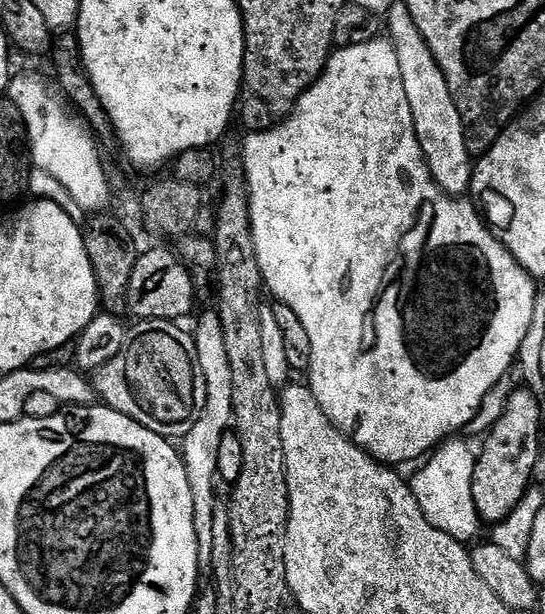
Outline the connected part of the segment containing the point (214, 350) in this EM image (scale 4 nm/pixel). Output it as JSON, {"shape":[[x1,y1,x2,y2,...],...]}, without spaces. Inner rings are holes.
{"shape":[[216,312,205,314,197,322,197,330,192,331,193,343,199,356,199,368,203,368,203,380,207,388,205,403,195,428,187,432,179,446,181,459,187,468,187,484,191,484,191,500,195,504,195,532,202,552,211,544,211,524,213,508,219,495,213,491,217,478,217,449,219,440,230,429,233,421,233,385,231,384,231,364,227,364,227,343,223,340,221,316]]}

